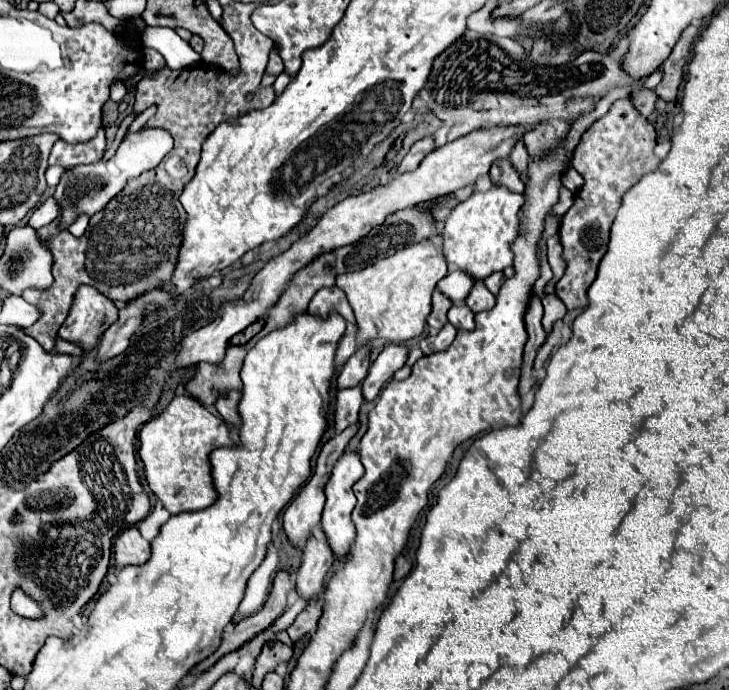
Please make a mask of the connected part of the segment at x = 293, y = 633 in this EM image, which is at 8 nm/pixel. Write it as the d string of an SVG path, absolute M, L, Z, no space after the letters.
M316 603L316 605L308 607L306 611L302 611L302 613L296 617L294 625L288 627L290 639L292 639L292 641L298 641L298 639L300 639L302 635L306 635L308 631L312 633L312 631L318 627L320 617L322 617L322 603Z

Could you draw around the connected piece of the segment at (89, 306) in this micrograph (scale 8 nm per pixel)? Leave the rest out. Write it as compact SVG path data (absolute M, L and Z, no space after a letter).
M80 287L76 301L72 303L70 315L58 329L62 341L76 343L84 349L84 355L98 347L100 335L118 319L118 309L114 303L106 301L102 293L92 287Z

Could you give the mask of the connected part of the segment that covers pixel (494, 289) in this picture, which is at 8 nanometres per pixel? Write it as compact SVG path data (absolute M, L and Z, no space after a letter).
M492 273L492 275L488 275L488 277L484 279L484 285L490 289L492 295L498 293L498 289L502 287L502 283L504 283L504 273Z

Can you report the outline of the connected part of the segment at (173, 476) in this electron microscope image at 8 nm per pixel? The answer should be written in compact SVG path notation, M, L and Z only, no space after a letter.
M174 397L160 415L144 423L138 439L138 457L144 465L146 483L172 515L182 511L200 511L216 501L208 455L216 447L232 445L228 427L220 417L212 415L192 397Z

